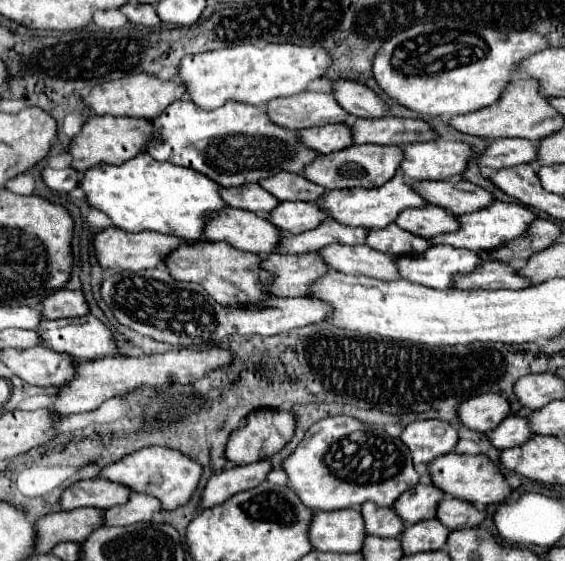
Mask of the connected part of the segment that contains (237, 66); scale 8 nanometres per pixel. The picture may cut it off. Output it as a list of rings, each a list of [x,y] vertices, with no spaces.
[[[265,44],[249,48],[225,48],[185,56],[179,68],[179,80],[187,86],[189,98],[205,110],[215,110],[227,100],[253,106],[265,106],[271,98],[287,98],[305,92],[309,84],[323,78],[331,68],[331,54],[323,46]]]

